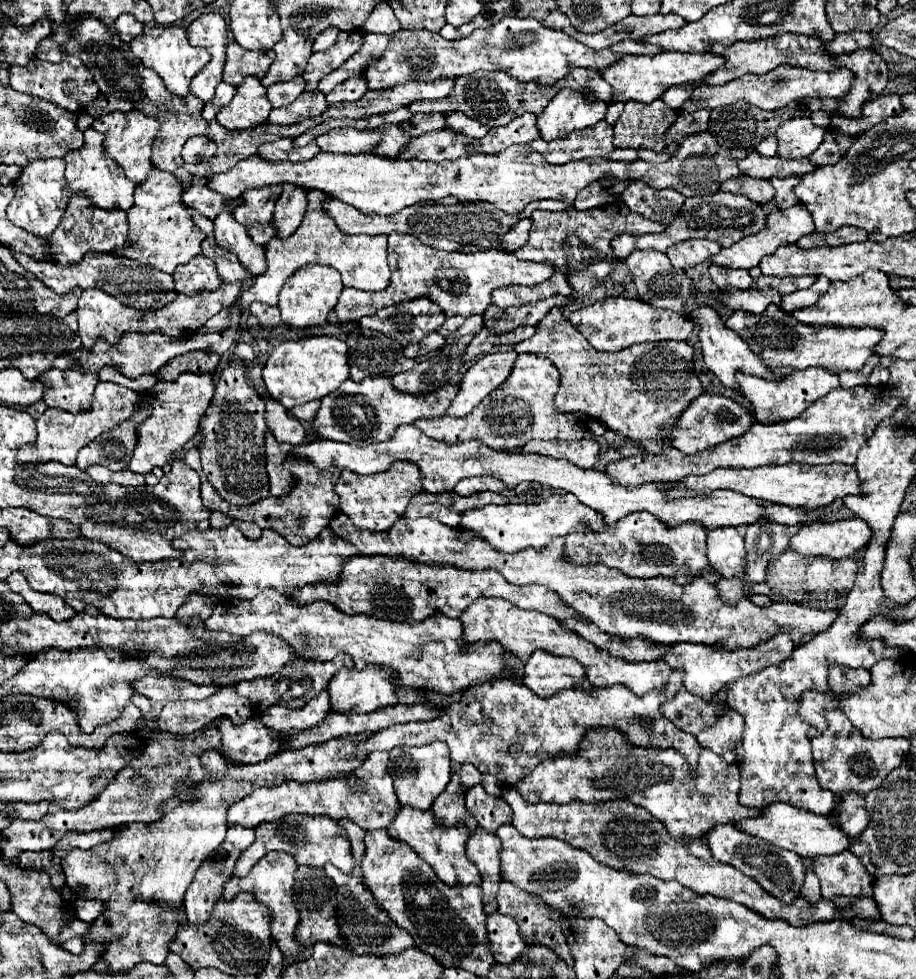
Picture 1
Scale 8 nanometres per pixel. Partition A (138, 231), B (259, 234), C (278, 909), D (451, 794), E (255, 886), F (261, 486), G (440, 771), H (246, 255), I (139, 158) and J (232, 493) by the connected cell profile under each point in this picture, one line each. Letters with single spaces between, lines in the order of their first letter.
A
B
C E
D
F J
G
H
I

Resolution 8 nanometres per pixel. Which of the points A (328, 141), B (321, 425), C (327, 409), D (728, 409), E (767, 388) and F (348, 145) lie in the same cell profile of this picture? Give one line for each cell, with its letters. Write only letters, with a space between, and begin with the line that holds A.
A F
B C
D
E

